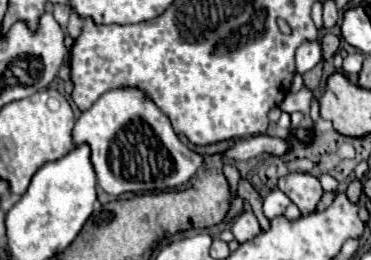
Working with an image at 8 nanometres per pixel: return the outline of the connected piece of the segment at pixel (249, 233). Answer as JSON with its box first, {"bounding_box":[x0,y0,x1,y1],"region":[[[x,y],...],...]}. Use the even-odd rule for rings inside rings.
{"bounding_box":[230,210,260,244],"region":[[[248,210],[248,212],[242,212],[240,216],[236,216],[232,220],[232,228],[230,230],[232,230],[234,238],[242,244],[242,242],[252,240],[260,232],[260,224],[258,224],[256,216]]]}

